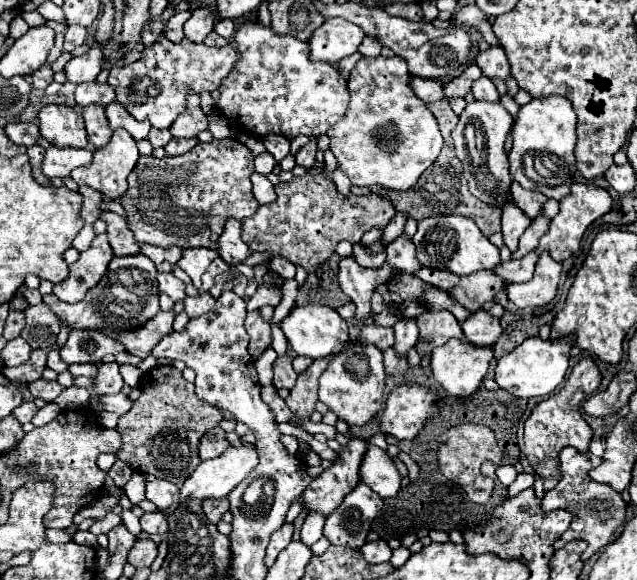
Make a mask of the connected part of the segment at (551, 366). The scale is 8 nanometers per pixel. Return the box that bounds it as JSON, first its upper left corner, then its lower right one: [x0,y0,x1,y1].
[494,336,574,398]

